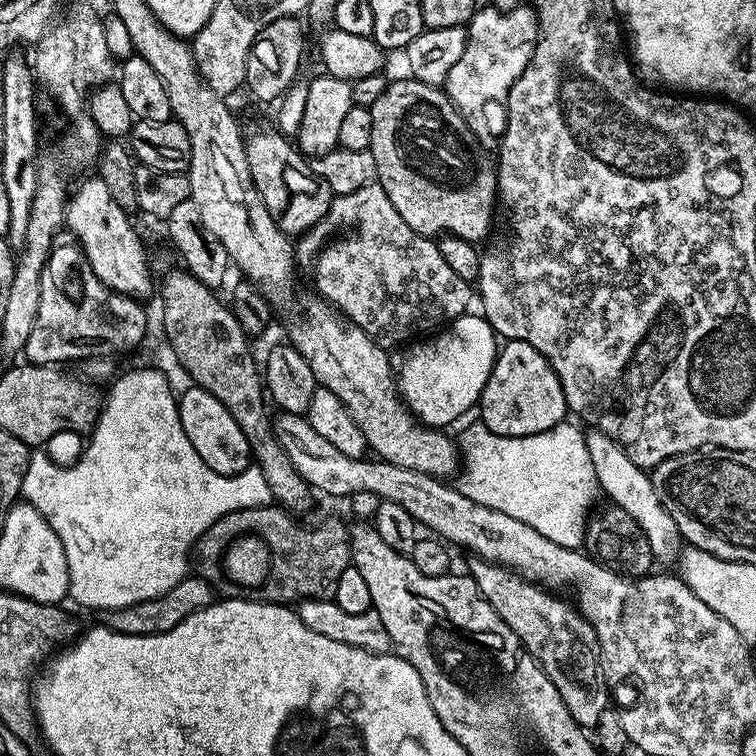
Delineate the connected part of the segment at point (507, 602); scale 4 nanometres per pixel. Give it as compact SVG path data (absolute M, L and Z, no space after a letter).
M473 559L470 575L478 590L494 606L494 610L514 630L520 644L531 652L542 671L554 682L566 710L585 730L595 729L602 710L610 707L610 689L602 671L600 647L596 645L596 635L585 616L571 603L559 600L555 591L549 590L520 576L502 564L492 564L488 560Z

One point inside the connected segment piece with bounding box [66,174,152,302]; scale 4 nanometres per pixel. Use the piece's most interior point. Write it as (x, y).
(110, 243)

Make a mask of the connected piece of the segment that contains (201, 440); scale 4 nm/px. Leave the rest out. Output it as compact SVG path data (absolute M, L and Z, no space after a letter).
M188 386L184 393L179 393L178 403L186 438L190 438L190 444L194 446L194 450L198 450L198 458L202 458L202 462L206 462L210 470L223 476L236 476L249 468L250 453L246 434L242 434L242 426L234 422L234 414L230 414L230 410L226 410L226 406L222 406L222 402L214 398L214 394L204 388Z

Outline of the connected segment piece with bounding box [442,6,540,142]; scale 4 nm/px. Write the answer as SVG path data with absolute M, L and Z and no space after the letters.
M480 6L466 27L466 50L462 50L462 58L454 62L442 88L476 137L482 142L496 142L506 130L508 95L534 54L540 25L536 23L535 12L528 6L511 8L509 12L501 12L499 8L491 6Z

